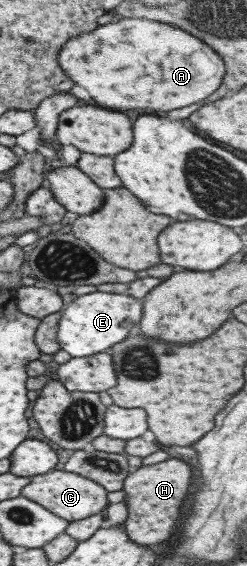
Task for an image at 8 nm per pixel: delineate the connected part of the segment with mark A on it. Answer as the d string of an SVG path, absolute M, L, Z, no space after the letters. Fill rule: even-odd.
M122 18L105 25L97 25L92 31L82 32L68 38L58 50L58 65L64 75L82 89L88 91L90 99L98 107L108 110L148 109L148 111L170 111L186 107L208 97L222 79L224 65L202 41L194 39L190 33L168 23L147 19Z

